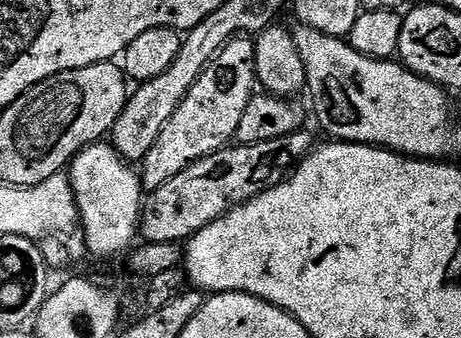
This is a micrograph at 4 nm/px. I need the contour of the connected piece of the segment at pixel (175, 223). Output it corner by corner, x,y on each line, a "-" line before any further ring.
302,129
261,144
235,144
197,160
185,168
185,172
173,176
173,180
161,184
161,188
150,191
144,197
139,216
142,241
186,243
194,234
201,232
201,228
224,218
235,207
243,206
261,192
286,182
313,149
313,141
307,133
306,129

